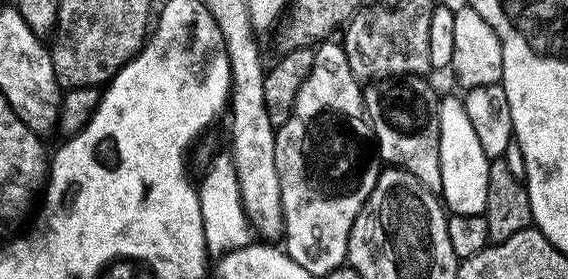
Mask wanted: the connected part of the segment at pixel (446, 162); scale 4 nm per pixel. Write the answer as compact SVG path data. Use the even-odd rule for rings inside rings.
M445 96L436 105L437 121L439 122L439 166L441 167L440 199L444 207L452 214L482 215L487 202L487 174L489 173L490 157L486 156L483 146L479 146L479 138L471 127L471 118L467 118L467 110L460 99Z

